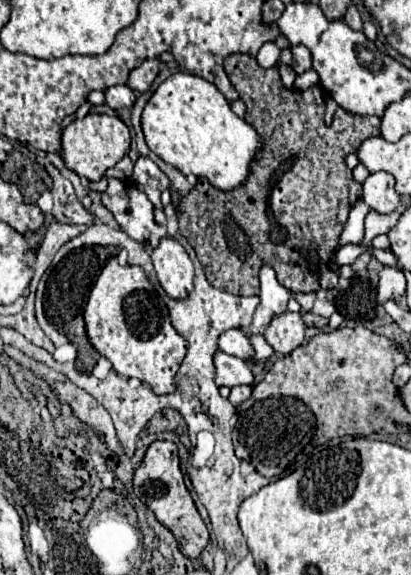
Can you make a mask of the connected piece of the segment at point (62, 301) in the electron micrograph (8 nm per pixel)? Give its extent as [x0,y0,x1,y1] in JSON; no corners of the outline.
[44,246,108,374]

